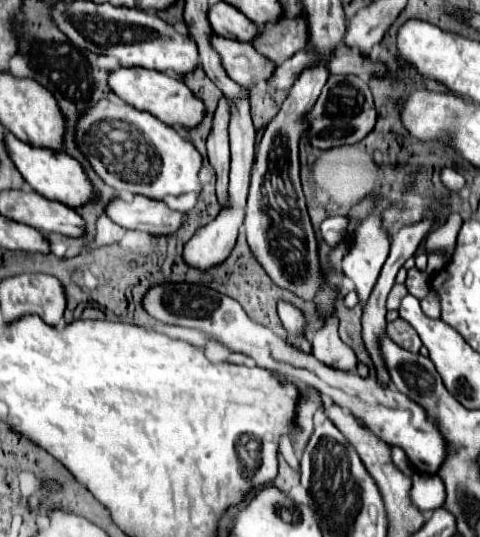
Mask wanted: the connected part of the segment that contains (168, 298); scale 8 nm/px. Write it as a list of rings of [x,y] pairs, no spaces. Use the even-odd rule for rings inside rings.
[[[165,282],[165,284],[155,284],[145,292],[143,308],[149,316],[153,316],[163,324],[195,328],[203,332],[207,338],[221,342],[229,350],[253,358],[261,368],[273,372],[277,370],[281,374],[295,376],[295,380],[303,384],[311,384],[323,396],[331,396],[339,406],[349,408],[379,438],[387,440],[391,446],[401,448],[417,472],[437,474],[441,464],[445,462],[449,452],[449,442],[441,432],[441,428],[437,426],[437,422],[429,418],[427,410],[421,404],[407,398],[391,384],[377,380],[375,376],[361,378],[359,374],[351,374],[351,372],[333,372],[333,368],[325,368],[325,364],[319,364],[315,356],[305,352],[295,352],[295,348],[289,348],[289,344],[283,338],[255,324],[245,314],[245,310],[237,304],[237,300],[223,296],[201,284]]]

